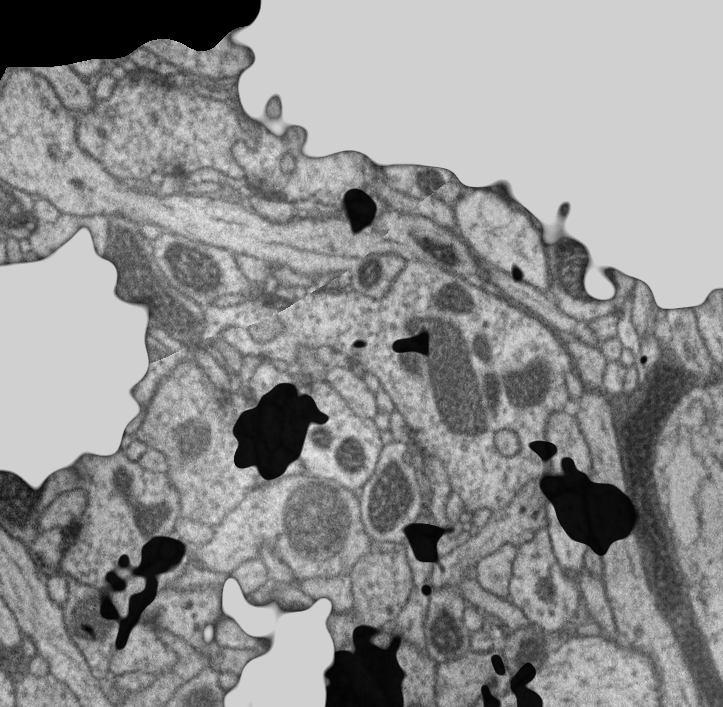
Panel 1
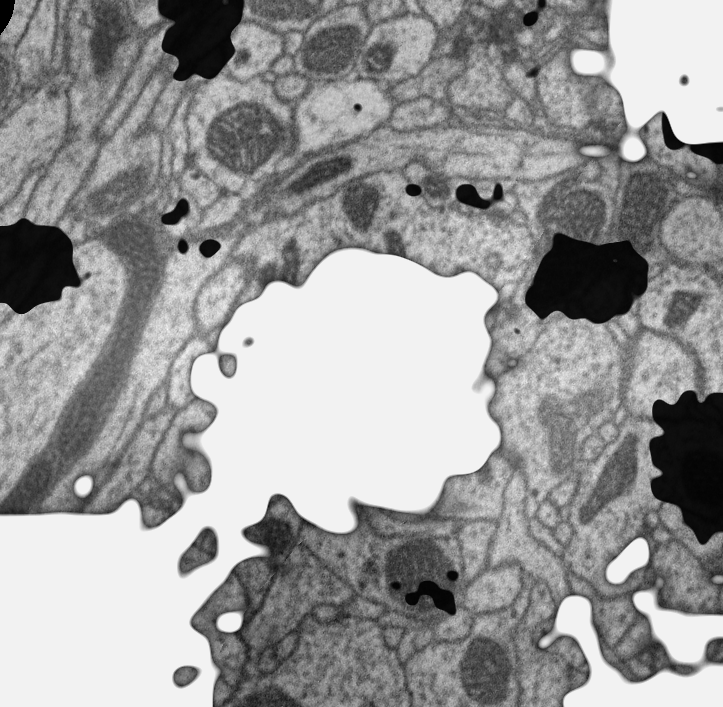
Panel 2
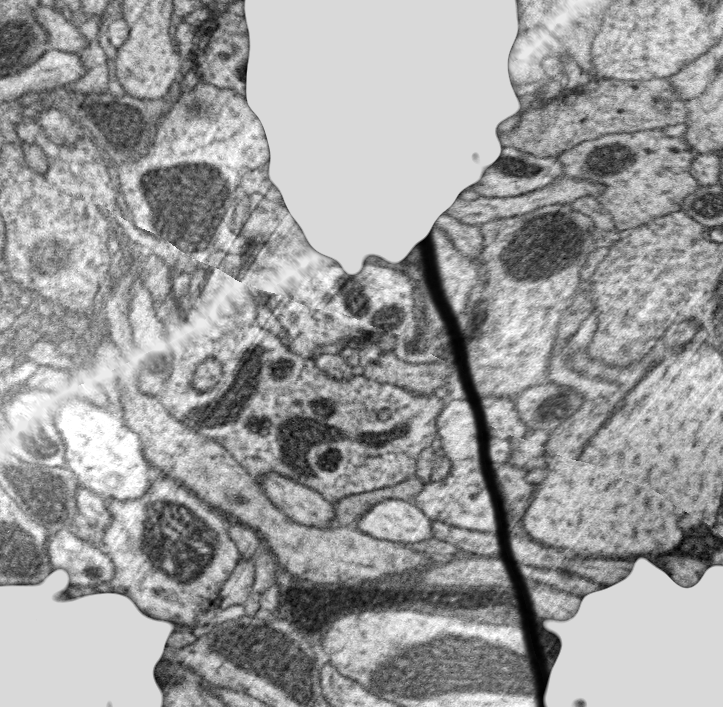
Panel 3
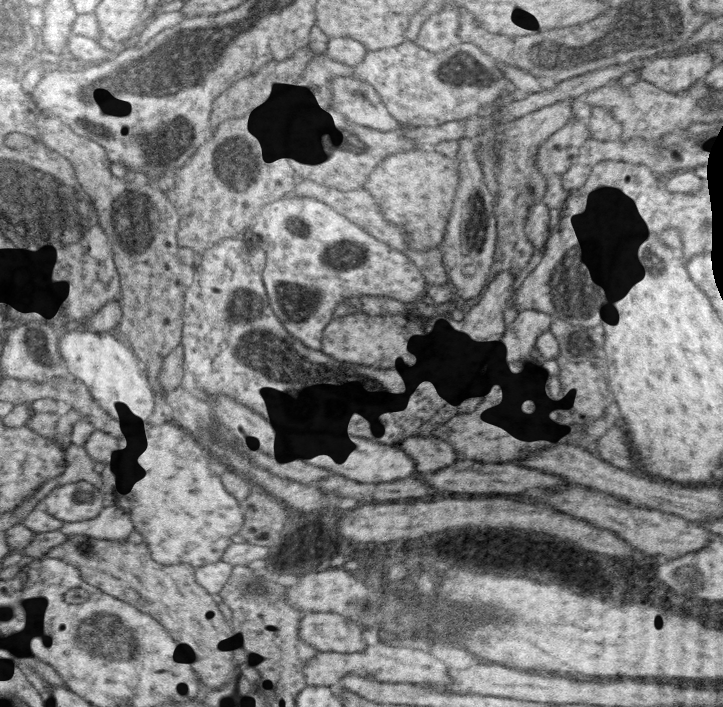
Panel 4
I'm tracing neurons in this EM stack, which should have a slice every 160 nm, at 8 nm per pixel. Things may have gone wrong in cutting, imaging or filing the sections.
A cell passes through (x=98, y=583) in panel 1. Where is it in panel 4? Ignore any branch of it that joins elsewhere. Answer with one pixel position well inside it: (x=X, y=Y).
(x=151, y=106)

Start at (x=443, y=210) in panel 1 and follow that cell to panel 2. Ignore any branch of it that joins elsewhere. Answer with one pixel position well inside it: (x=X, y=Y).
(x=423, y=113)

